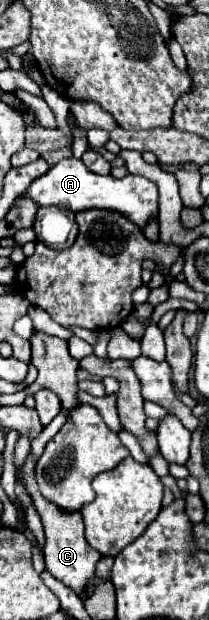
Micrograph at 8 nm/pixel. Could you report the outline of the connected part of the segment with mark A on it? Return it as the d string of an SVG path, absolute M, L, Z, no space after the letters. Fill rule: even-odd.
M67 158L55 164L45 176L37 178L23 196L29 196L41 206L59 206L71 212L81 212L91 208L111 210L125 216L141 230L147 226L151 218L159 216L159 192L153 180L147 180L143 176L133 176L133 174L127 174L125 178L99 176L87 170L87 166L77 158Z

